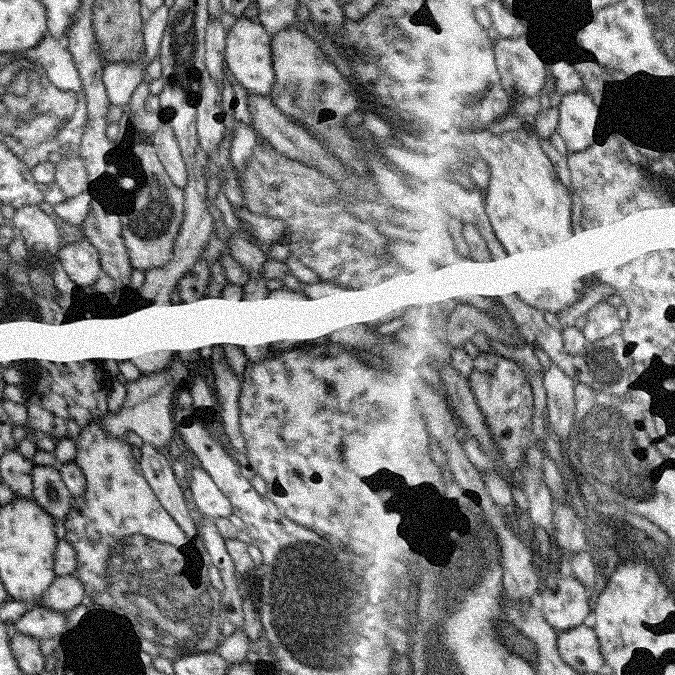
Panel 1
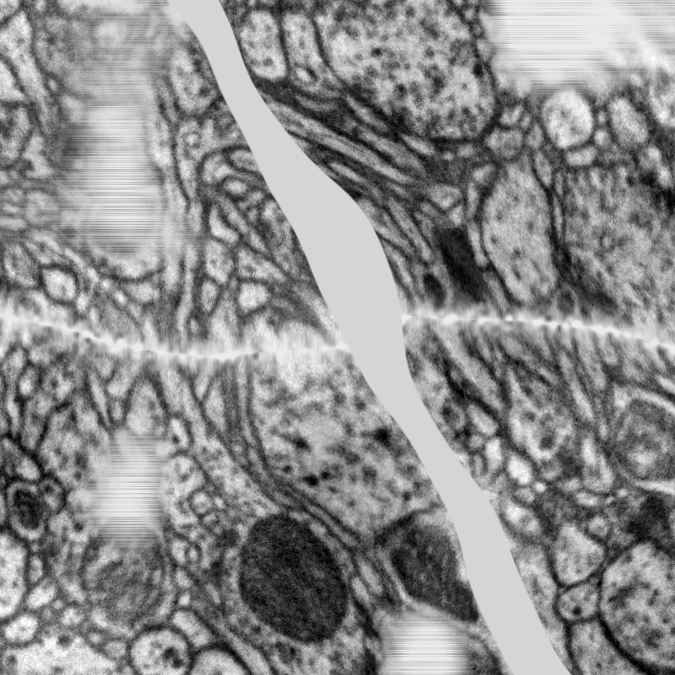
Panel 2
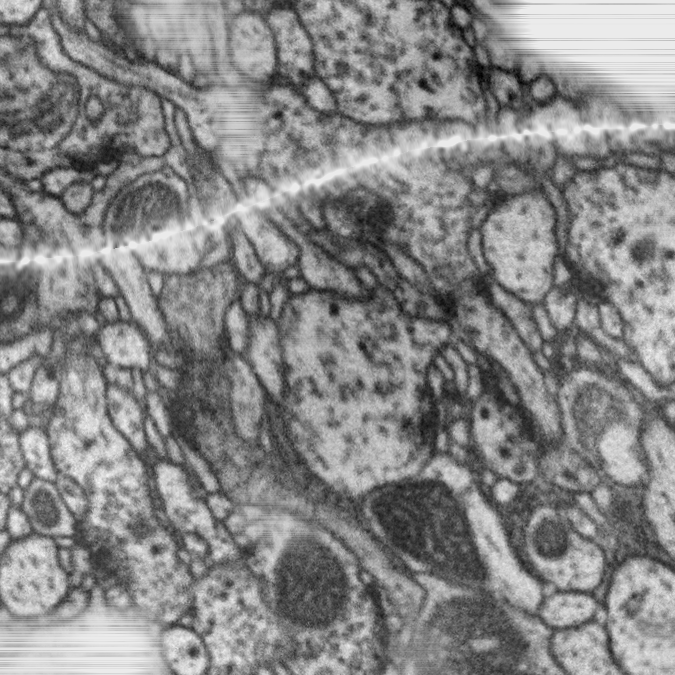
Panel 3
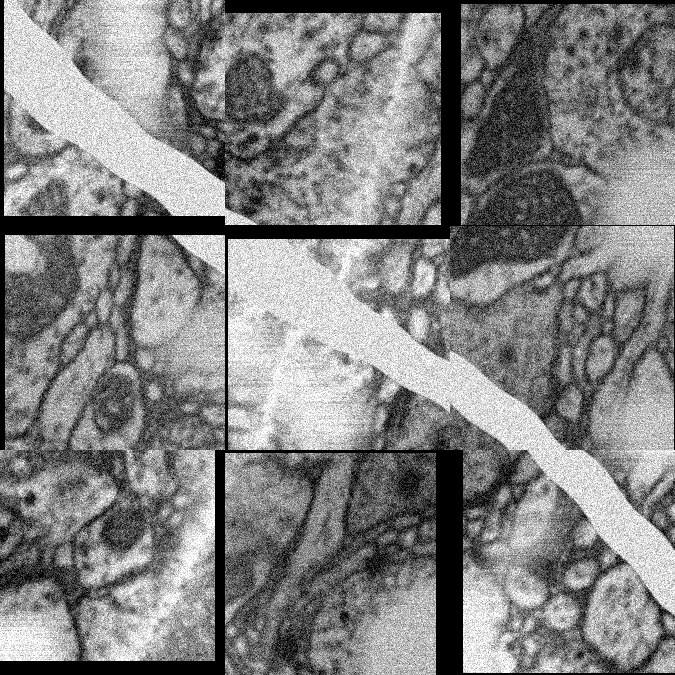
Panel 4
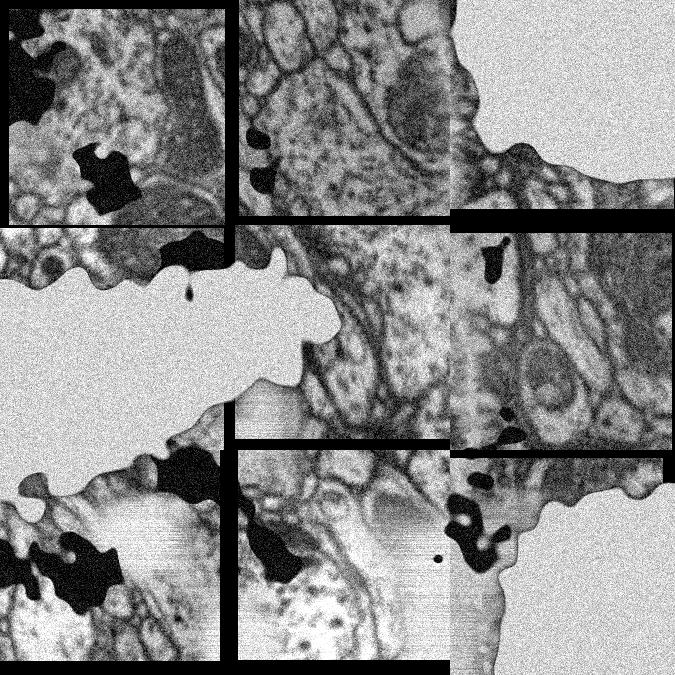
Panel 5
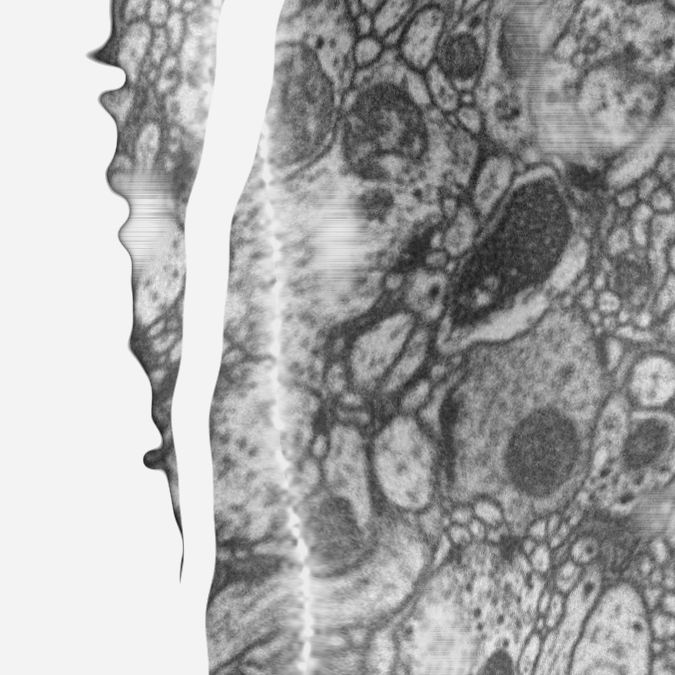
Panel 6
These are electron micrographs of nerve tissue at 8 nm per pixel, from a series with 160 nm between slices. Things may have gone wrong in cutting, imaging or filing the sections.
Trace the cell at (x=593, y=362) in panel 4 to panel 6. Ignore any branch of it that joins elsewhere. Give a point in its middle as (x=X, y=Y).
(x=654, y=379)

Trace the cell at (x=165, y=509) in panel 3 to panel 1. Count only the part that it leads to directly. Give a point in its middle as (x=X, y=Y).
(x=211, y=500)

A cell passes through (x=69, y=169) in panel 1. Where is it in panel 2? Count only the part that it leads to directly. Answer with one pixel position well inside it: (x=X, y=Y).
(x=42, y=206)

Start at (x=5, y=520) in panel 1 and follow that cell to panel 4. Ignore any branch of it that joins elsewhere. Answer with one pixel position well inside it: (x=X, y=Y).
(x=621, y=621)

